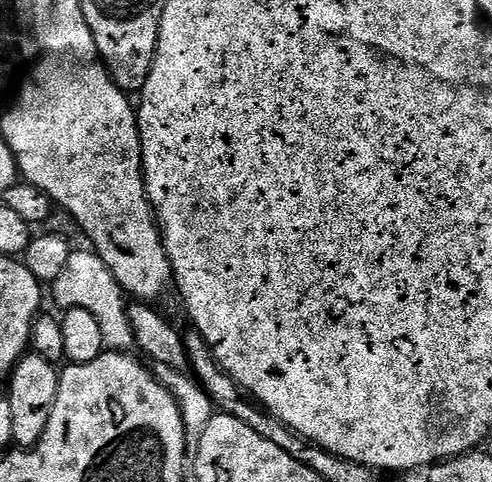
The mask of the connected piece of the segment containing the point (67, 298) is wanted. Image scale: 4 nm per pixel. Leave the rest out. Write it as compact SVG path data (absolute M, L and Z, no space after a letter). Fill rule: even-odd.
M91 248L73 249L70 260L66 260L64 271L58 275L58 280L50 284L52 298L61 306L61 311L81 310L94 320L98 320L98 328L102 332L104 349L108 352L128 352L136 345L134 332L130 328L130 316L128 308L129 299L124 289L118 284L114 272L106 268L106 264Z

